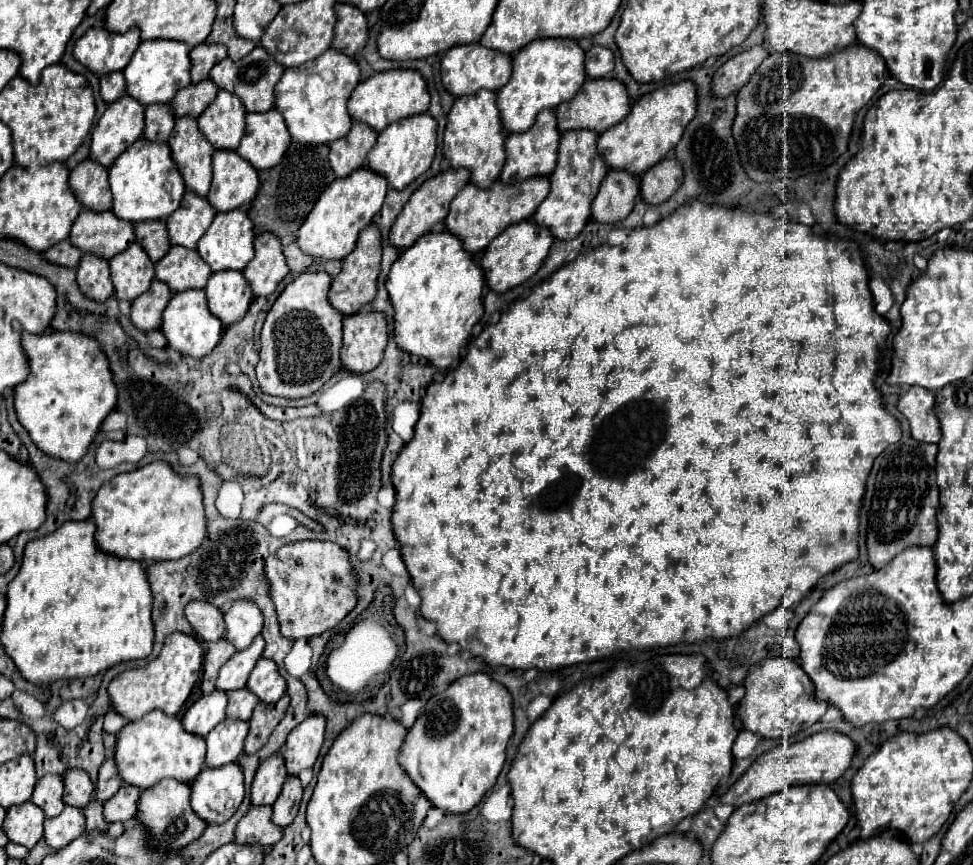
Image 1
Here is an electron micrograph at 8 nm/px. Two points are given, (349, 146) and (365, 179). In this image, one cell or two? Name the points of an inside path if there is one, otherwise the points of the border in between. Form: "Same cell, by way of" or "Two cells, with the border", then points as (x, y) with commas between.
Two cells, with the border (336, 179), (346, 178), (355, 170), (358, 170), (362, 167), (366, 167)

